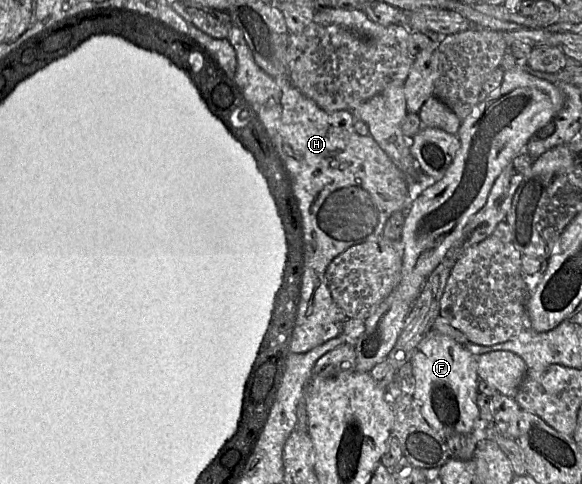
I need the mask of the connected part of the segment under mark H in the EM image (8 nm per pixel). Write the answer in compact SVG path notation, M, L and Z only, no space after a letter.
M232 24L229 30L227 39L235 49L237 56L237 70L235 74L236 83L242 88L247 99L250 100L253 107L259 114L262 122L264 123L272 141L276 145L281 157L284 159L288 170L291 173L294 192L298 200L299 208L302 213L304 223L304 239L306 244L306 257L305 266L302 279L301 299L298 311L298 318L294 328L292 341L290 344L290 352L292 353L305 353L318 345L321 345L329 339L335 338L342 334L343 324L348 318L344 311L337 305L332 298L328 283L325 276L325 271L330 262L339 254L348 248L361 244L364 242L376 240L383 236L384 226L389 217L397 211L406 211L414 197L414 190L411 185L406 181L402 172L394 165L388 155L380 148L376 141L370 136L360 136L356 133L353 127L354 114L348 110L338 110L328 112L317 105L315 101L303 95L297 88L295 88L289 78L275 78L267 74L255 61L252 52L247 45L245 38L240 29Z

